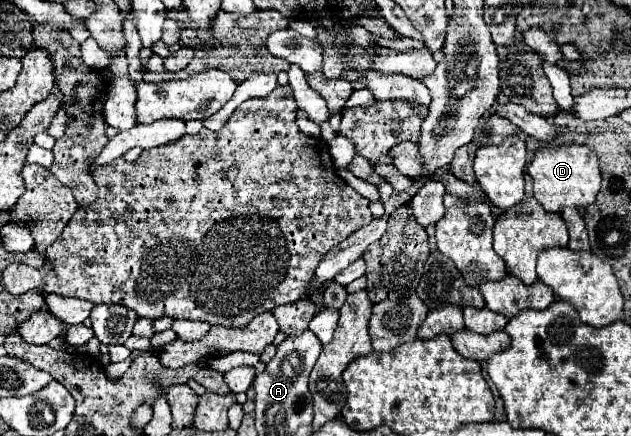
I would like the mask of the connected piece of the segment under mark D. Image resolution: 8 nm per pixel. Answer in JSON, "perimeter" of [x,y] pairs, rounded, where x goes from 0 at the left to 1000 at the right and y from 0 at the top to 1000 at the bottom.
{"perimeter":[[[889,333],[889,337],[854,337],[845,369],[835,378],[835,397],[845,406],[848,456],[873,489],[886,489],[892,475],[930,475],[943,461],[952,429],[949,369],[940,342],[930,333]]]}

